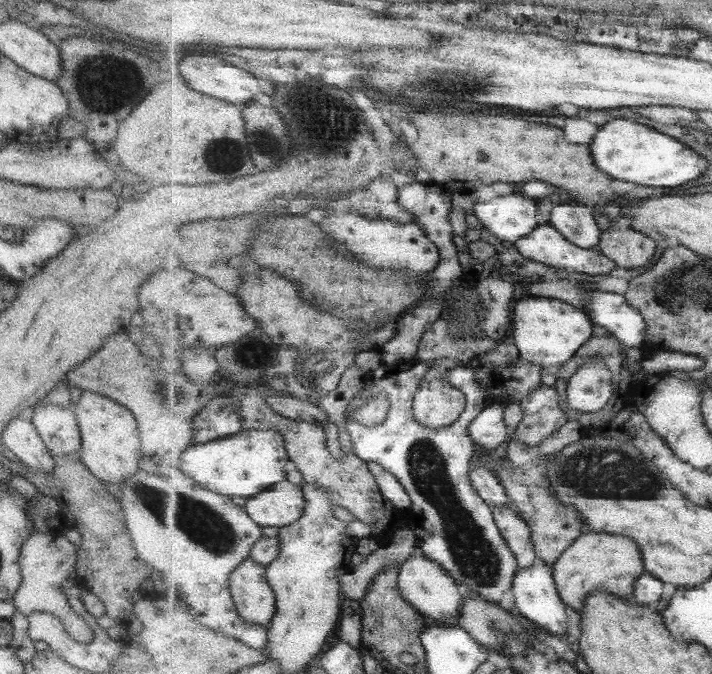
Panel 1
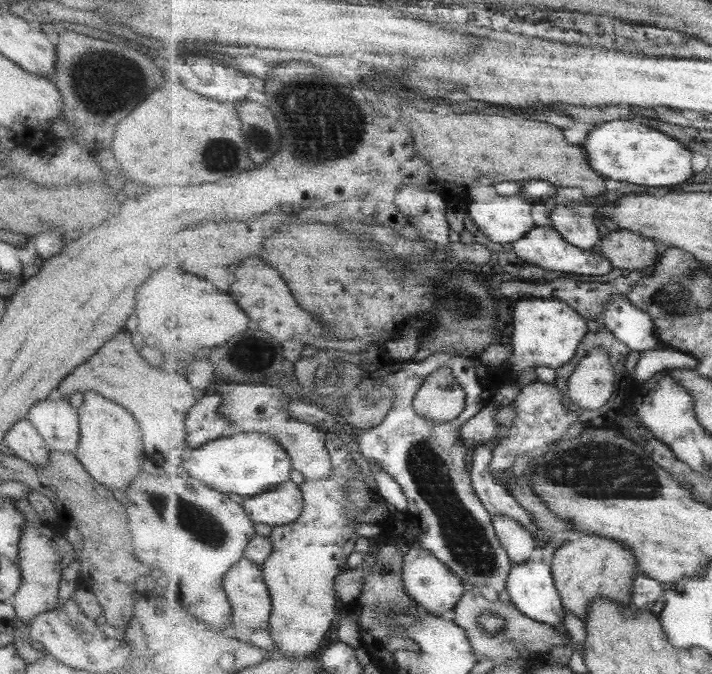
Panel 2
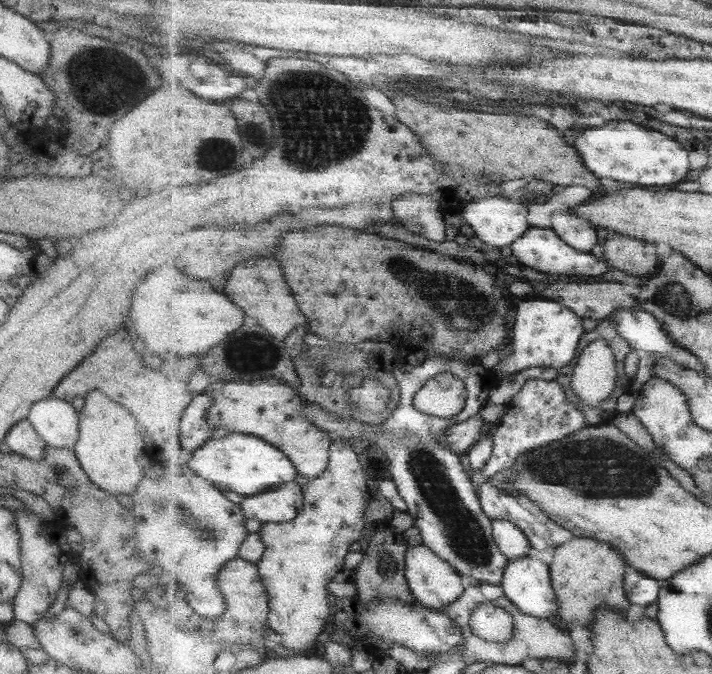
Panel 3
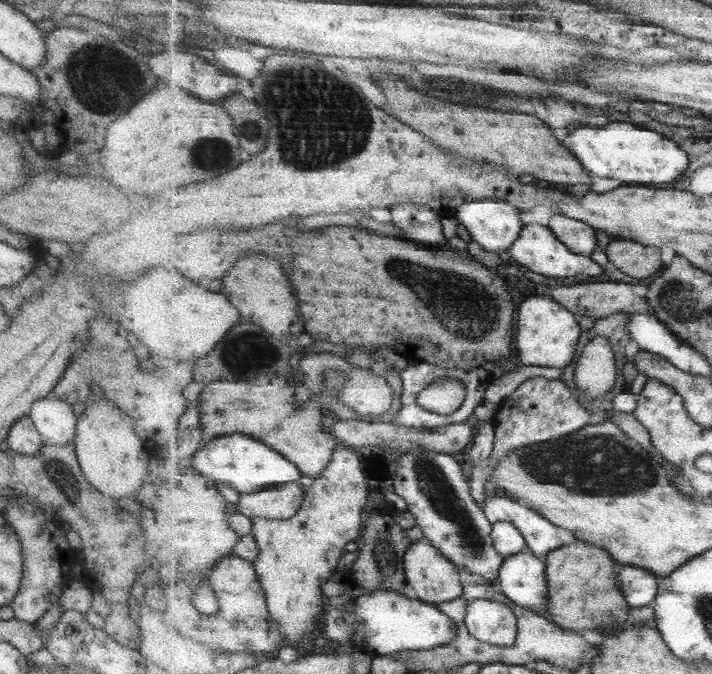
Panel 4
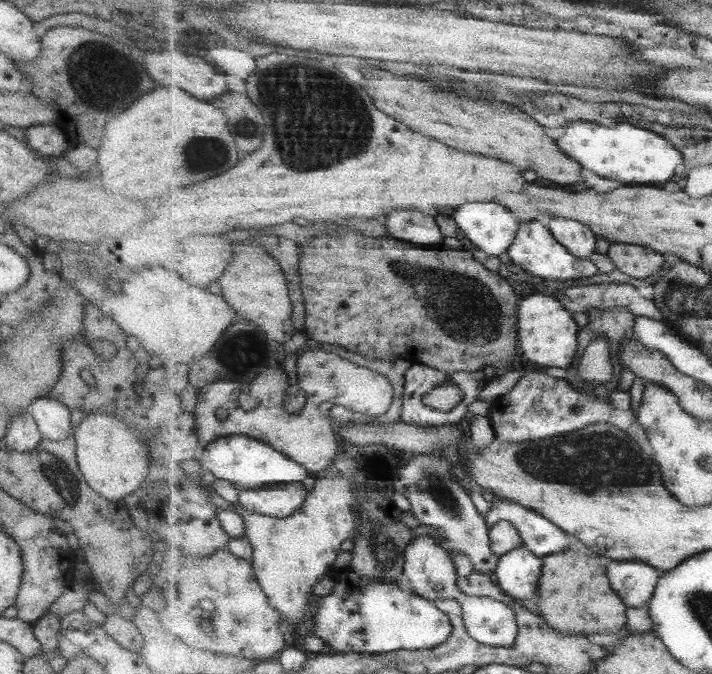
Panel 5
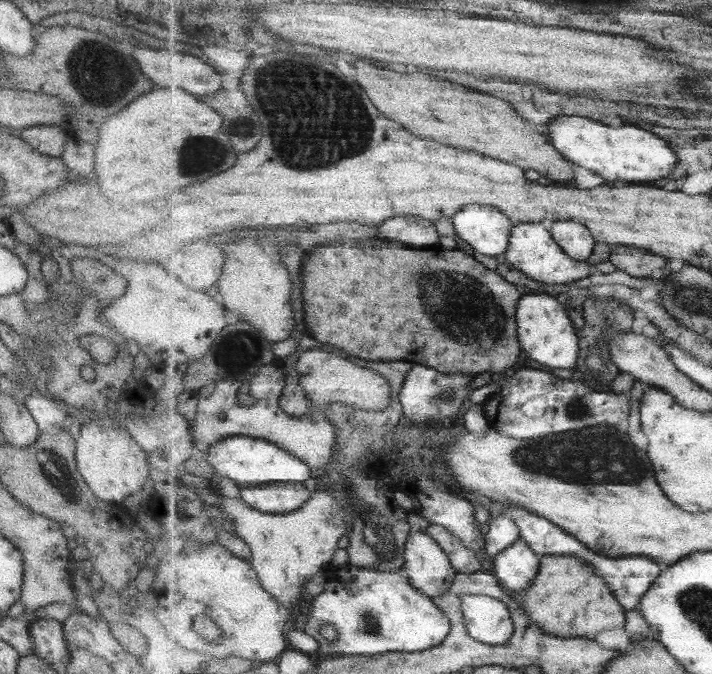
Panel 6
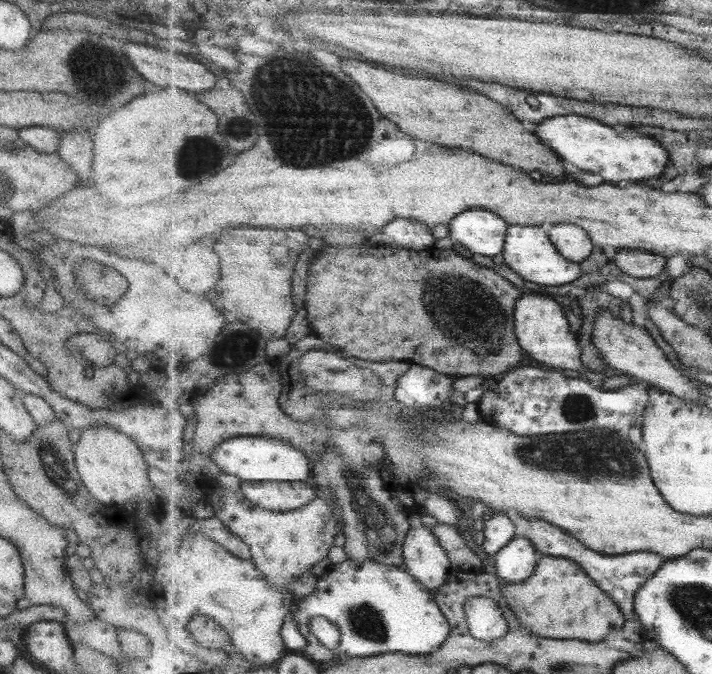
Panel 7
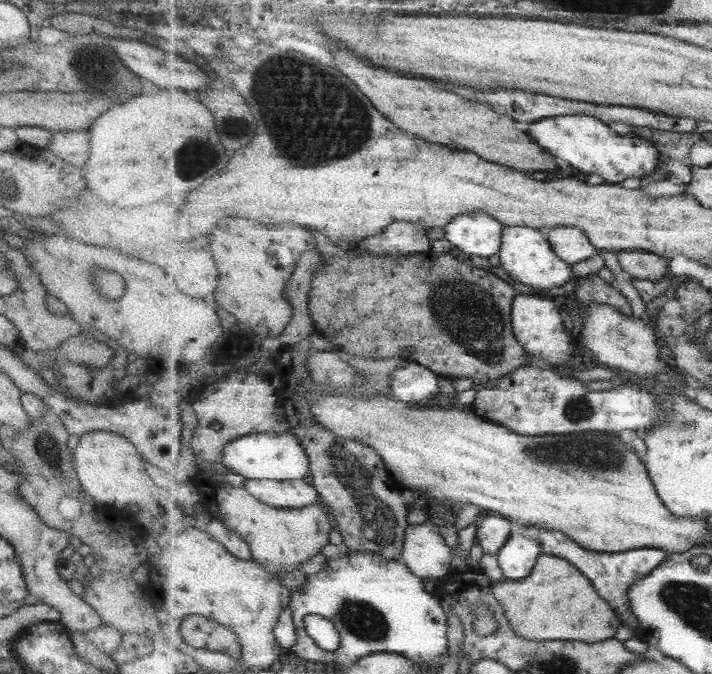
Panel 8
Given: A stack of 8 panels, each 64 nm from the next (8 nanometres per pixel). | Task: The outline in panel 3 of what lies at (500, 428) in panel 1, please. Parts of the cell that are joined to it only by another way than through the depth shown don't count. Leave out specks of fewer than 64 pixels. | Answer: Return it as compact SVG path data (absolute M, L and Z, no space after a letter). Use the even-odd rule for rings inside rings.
M476 415L469 421L450 426L445 437L437 441L446 442L446 446L462 455L463 452L468 452L485 433L492 432L495 428L493 424L485 423L480 415Z

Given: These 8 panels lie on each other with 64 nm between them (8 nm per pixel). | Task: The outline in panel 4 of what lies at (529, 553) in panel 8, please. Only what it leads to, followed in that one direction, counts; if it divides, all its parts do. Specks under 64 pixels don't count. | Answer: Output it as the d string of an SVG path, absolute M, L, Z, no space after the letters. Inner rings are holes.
M527 549L505 558L498 576L500 590L527 609L539 607L546 615L548 586L546 561Z

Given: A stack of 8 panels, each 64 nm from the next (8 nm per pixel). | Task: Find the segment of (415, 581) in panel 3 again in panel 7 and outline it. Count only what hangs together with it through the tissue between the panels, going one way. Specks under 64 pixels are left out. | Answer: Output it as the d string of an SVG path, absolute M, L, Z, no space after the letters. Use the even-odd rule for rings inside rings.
M419 527L407 533L403 566L432 593L446 585L457 571L431 527ZM485 597L474 598L465 605L465 610L470 632L478 640L500 639L509 632L509 623L494 600Z

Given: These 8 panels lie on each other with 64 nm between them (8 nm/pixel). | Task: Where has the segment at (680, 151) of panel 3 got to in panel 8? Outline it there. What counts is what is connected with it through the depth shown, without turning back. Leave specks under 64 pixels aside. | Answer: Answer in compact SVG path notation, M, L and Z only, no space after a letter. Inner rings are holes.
M563 115L530 123L529 132L537 144L553 157L561 158L580 174L600 174L609 184L620 184L628 178L646 177L659 166L659 152L650 142L639 137L622 136L593 116Z

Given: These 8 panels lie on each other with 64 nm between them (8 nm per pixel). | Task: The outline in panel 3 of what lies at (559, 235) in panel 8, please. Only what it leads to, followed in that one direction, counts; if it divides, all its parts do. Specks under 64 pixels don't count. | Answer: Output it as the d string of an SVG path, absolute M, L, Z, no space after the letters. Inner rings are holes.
M570 211L551 216L552 229L577 250L590 253L597 246L597 226Z

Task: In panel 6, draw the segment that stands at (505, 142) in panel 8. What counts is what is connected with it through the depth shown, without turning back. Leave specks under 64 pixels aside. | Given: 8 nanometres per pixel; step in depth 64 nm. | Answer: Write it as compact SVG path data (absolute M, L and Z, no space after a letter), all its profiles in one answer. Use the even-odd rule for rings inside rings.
M355 62L353 64L357 68L357 80L363 88L363 92L369 96L369 100L373 102L373 106L377 110L383 110L383 114L387 114L387 118L395 118L395 122L403 122L403 126L407 126L407 130L411 134L419 135L427 139L443 142L447 146L455 146L455 148L467 148L467 150L475 150L475 152L485 152L491 158L499 158L503 162L511 162L529 170L537 170L543 176L554 181L569 182L573 180L572 162L565 162L565 158L561 153L557 152L554 144L549 144L550 140L547 136L535 132L517 112L509 102L503 102L501 98L493 98L487 94L479 94L479 92L471 92L465 86L441 80L441 78L433 78L427 74L417 74L417 80L411 80L409 74L399 74L399 72L391 72L391 70L383 70L383 68L375 68L367 62Z

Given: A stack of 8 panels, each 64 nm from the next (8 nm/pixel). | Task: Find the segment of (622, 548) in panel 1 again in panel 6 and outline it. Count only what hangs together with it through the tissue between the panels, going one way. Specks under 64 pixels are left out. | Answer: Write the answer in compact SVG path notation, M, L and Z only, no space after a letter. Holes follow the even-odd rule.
M576 556L541 557L540 573L532 585L512 595L543 632L561 638L585 637L595 641L601 632L625 626L625 607L603 578L594 573L590 562Z

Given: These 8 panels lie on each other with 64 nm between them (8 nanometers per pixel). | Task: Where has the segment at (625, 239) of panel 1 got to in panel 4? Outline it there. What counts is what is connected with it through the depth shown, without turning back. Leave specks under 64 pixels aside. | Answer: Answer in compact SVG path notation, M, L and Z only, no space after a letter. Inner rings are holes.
M611 239L605 253L610 263L633 278L649 278L663 266L658 247L643 246L633 240L613 242Z

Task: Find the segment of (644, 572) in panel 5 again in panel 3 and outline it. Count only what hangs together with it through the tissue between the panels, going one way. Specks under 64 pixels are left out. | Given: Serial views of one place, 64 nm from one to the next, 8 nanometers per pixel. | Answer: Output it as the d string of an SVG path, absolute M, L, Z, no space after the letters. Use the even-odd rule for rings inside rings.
M631 566L626 572L625 587L633 605L646 607L658 602L661 582Z

